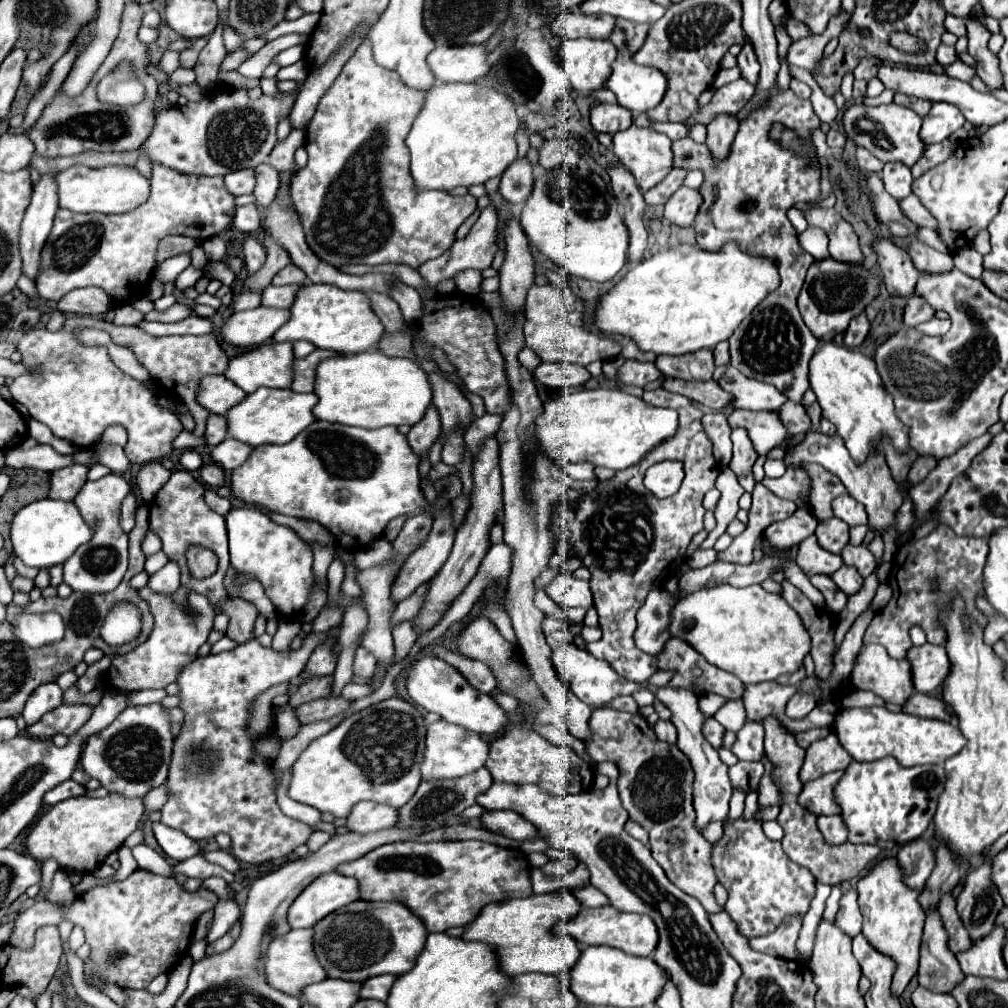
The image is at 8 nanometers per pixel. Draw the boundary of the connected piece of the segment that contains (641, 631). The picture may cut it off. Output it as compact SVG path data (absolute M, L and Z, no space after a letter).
M653 588L645 606L637 612L637 630L633 634L635 646L647 654L659 654L667 642L667 612L671 612L671 596L661 588Z

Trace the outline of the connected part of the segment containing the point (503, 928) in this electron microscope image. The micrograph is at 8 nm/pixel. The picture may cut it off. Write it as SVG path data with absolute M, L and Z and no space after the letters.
M557 890L551 894L533 894L529 898L515 898L499 904L489 904L487 908L483 908L477 920L467 926L463 938L495 944L499 952L499 966L509 976L525 972L569 972L577 964L581 948L573 936L557 934L555 926L575 918L579 908L581 904L575 898L573 890Z

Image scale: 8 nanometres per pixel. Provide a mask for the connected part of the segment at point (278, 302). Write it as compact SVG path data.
M267 286L261 294L261 304L267 308L291 308L299 286Z

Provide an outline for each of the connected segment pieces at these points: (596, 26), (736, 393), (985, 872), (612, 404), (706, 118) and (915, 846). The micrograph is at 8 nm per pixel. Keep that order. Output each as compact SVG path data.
M565 10L559 14L559 18L551 24L553 32L561 38L609 38L611 30L615 28L613 16L607 14L583 14L583 12L571 12Z
M727 366L717 384L731 394L731 408L777 410L783 402L787 402L787 398L777 388L771 388L771 384L759 380L751 380L733 366Z
M987 854L981 856L983 864L965 876L965 884L957 896L957 912L973 940L991 932L995 926L995 916L1005 906L997 886L991 880L993 858Z
M579 390L545 402L543 412L533 424L537 446L549 460L561 466L591 462L595 466L623 470L643 460L663 438L675 434L677 412L647 406L641 398L621 390Z
M739 78L731 84L725 84L715 90L715 94L707 106L699 108L683 124L687 126L687 130L691 130L691 126L695 126L695 124L707 126L715 116L721 116L721 114L735 116L745 106L745 102L753 96L753 92L755 92L755 88L751 84L747 84L743 78Z
M923 836L915 838L901 846L897 858L905 868L905 884L915 890L923 890L927 878L935 868L935 850L931 842Z

